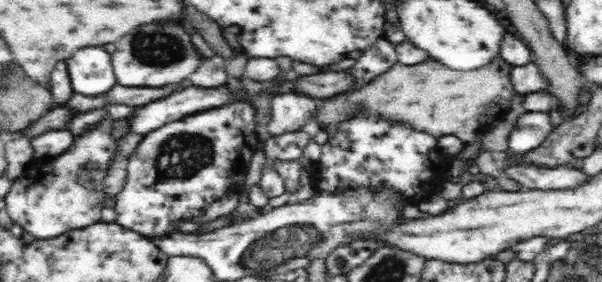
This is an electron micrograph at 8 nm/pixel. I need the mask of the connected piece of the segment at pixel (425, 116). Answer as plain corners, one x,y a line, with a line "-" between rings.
434,59
420,65
394,63
370,83
322,99
322,103
313,111
310,122
316,123
320,131
326,131
354,119
356,115
365,115
377,117
388,124
406,126
436,139
456,135
463,144
472,144
504,117
510,108
510,99
517,94
510,81
514,67
502,59
493,63
496,65
484,65
484,69
476,69
472,73
448,69

